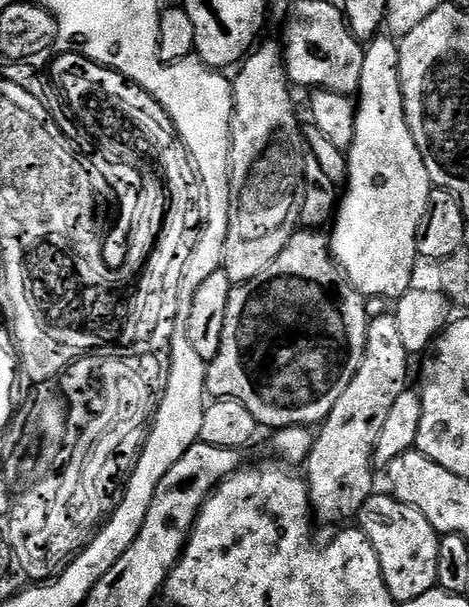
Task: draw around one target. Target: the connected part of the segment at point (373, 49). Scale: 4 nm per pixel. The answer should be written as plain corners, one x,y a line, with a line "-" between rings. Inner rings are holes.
380,34
364,47
363,59
367,62
383,60
383,68
387,72
364,70
361,74
353,142
345,152
347,179
337,204
333,223
329,228
329,243
336,264
343,269
347,281
362,296
365,298
384,296
385,299
391,300
390,302
395,302
400,296
410,292
413,287
411,279
415,276
415,260
417,261
419,256
417,226
421,226
421,218
425,214
425,206
431,197
433,185
429,178
429,170
425,170
421,150
417,150
417,142
413,142
413,134
405,118
401,78
396,71
399,67
399,44
392,37

